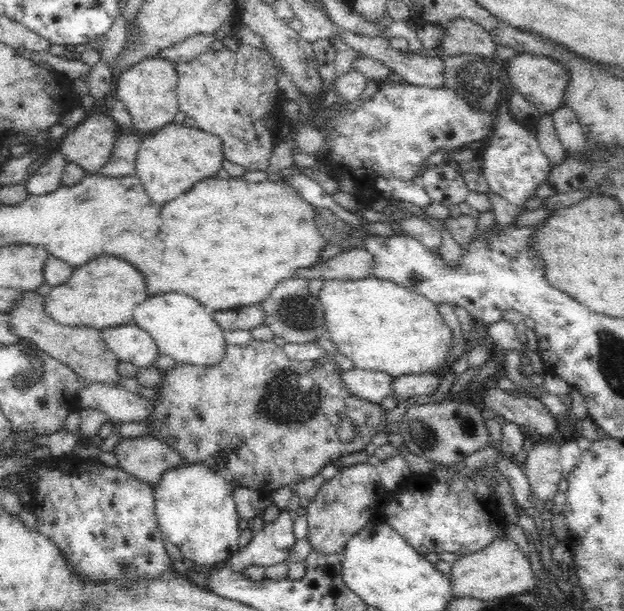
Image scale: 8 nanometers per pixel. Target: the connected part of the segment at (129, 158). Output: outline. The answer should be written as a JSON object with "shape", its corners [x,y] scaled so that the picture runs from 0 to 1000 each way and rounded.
{"shape":[[[202,213],[191,219],[173,265],[159,278],[160,286],[179,291],[216,286],[216,262],[224,231],[216,214]]]}

